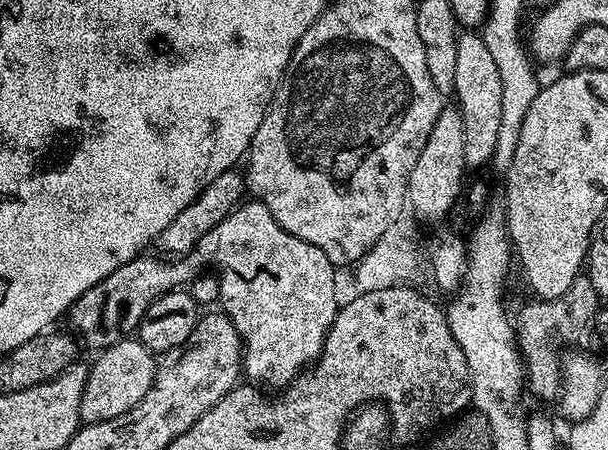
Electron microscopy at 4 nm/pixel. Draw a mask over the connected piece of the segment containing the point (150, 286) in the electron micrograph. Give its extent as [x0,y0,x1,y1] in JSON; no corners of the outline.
[68,201,340,389]

